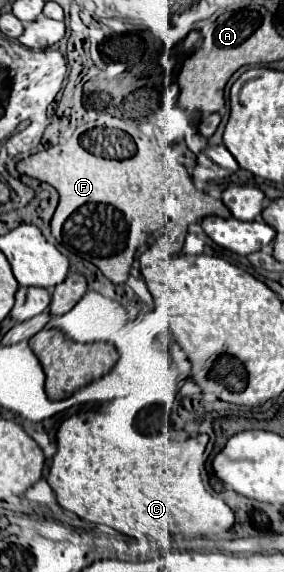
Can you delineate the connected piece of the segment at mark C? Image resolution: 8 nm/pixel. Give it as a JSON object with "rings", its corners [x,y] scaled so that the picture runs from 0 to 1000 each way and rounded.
{"rings":[[[405,698],[377,726],[349,726],[342,719],[320,722],[320,729],[243,729],[215,740],[201,753],[201,792],[187,795],[165,830],[165,844],[194,858],[201,879],[313,914],[384,918],[391,925],[475,942],[489,935],[553,939],[567,932],[602,939],[623,932],[651,939],[694,939],[806,928],[827,914],[820,893],[792,883],[792,876],[722,858],[701,830],[701,816],[722,813],[715,792],[736,764],[708,760],[708,767],[588,774],[574,760],[504,760],[504,753],[475,747],[489,733],[518,733],[518,719],[461,719],[461,705],[433,712],[433,705]]]}

